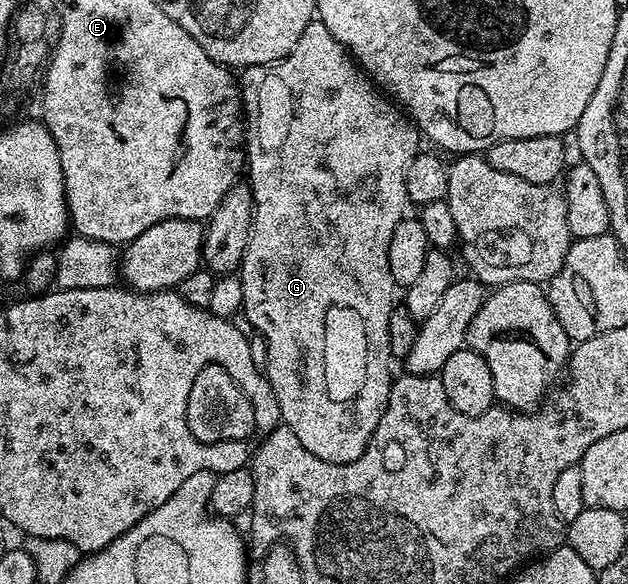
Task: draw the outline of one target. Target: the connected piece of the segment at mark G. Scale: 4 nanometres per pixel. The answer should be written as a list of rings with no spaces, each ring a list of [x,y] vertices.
[[[318,18],[313,19],[306,30],[302,30],[298,46],[294,46],[294,50],[290,50],[286,58],[275,60],[273,64],[259,64],[243,69],[239,73],[238,83],[242,103],[250,117],[246,124],[246,180],[252,190],[252,229],[238,269],[244,299],[242,310],[253,329],[264,335],[264,344],[268,347],[266,375],[274,390],[274,398],[278,398],[283,427],[294,430],[294,434],[298,434],[298,442],[302,442],[302,446],[306,446],[310,454],[318,454],[318,458],[326,462],[354,462],[354,458],[362,458],[382,418],[392,389],[394,357],[391,354],[388,329],[394,307],[394,285],[390,274],[390,238],[394,235],[394,226],[405,219],[404,208],[409,207],[406,166],[410,166],[416,153],[421,151],[422,133],[373,83],[368,73],[356,63],[352,53],[342,42],[338,42],[338,38],[334,38],[334,34],[330,34],[330,30],[326,30],[326,26]]]

